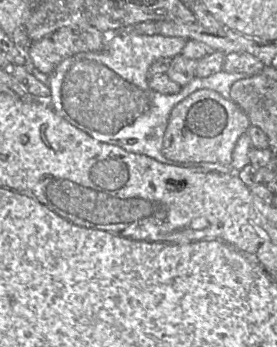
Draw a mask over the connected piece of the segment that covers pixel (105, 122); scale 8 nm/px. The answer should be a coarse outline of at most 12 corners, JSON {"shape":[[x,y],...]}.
{"shape":[[104,35],[49,74],[50,106],[95,140],[164,164],[172,109],[244,73],[194,77],[177,94],[148,70],[186,39]]}

